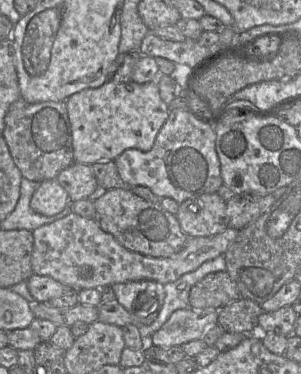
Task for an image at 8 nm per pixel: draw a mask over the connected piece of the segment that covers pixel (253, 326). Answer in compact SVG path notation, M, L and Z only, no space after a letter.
M240 298L218 311L218 324L225 332L255 333L260 331L261 305L250 299Z

